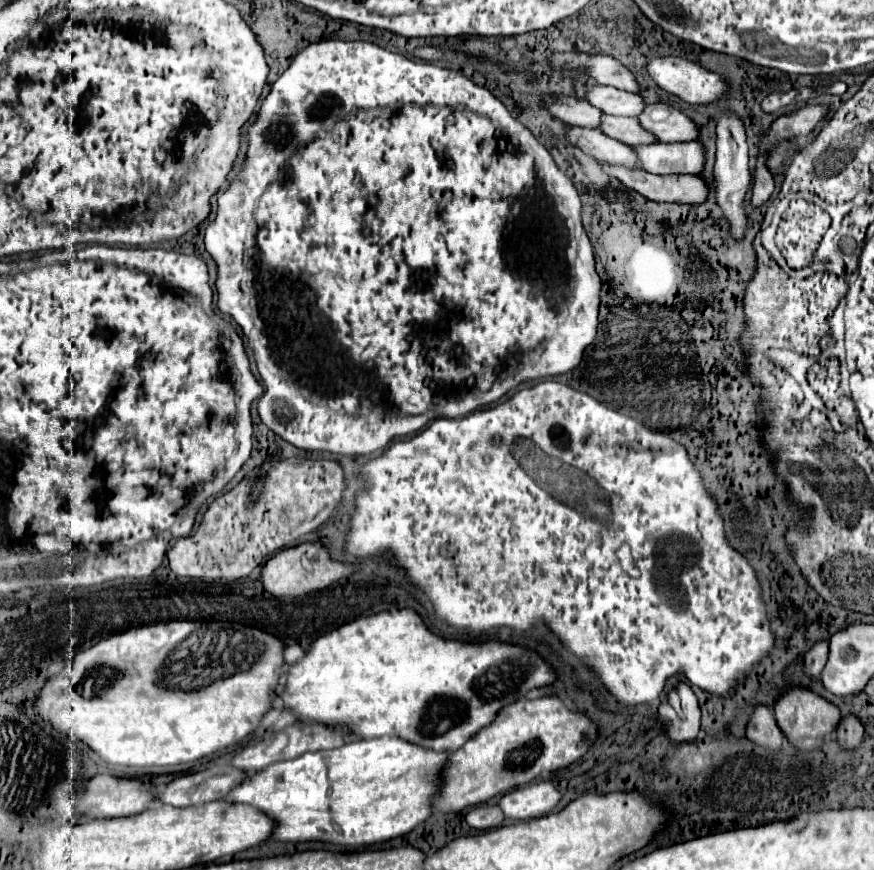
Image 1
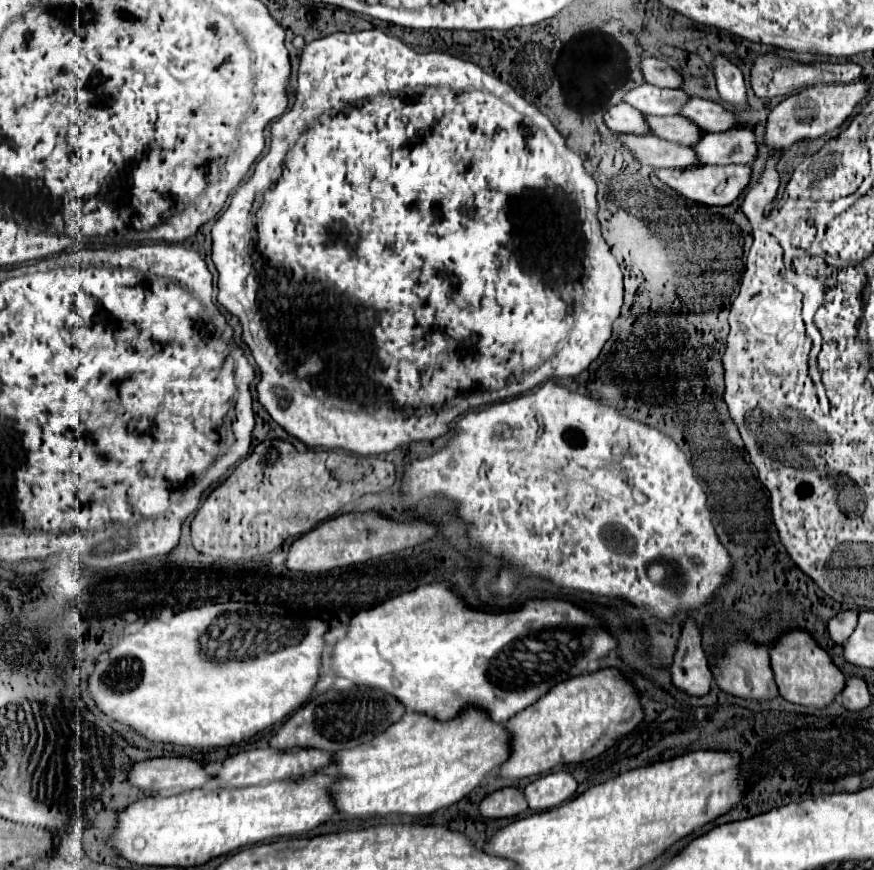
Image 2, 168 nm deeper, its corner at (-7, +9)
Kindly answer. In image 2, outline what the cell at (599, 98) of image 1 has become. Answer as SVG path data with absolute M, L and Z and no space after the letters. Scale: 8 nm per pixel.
M643 83L641 87L635 87L625 95L625 101L639 109L645 115L679 115L681 107L685 105L685 99L691 99L683 89L661 89L649 83Z

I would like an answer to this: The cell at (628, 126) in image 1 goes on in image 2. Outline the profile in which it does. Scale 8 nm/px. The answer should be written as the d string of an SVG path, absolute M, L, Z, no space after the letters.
M647 115L647 121L651 125L653 135L681 145L693 145L697 143L697 137L701 139L701 133L705 133L691 119L685 119L681 115L671 115L671 117Z

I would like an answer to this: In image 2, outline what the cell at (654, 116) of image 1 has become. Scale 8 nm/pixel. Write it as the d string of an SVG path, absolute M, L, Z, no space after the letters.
M693 97L681 109L681 115L693 119L703 131L709 131L709 133L721 133L721 131L741 127L741 123L733 111L725 109L723 105L719 105L715 101L707 101L707 99L699 99L699 97Z

